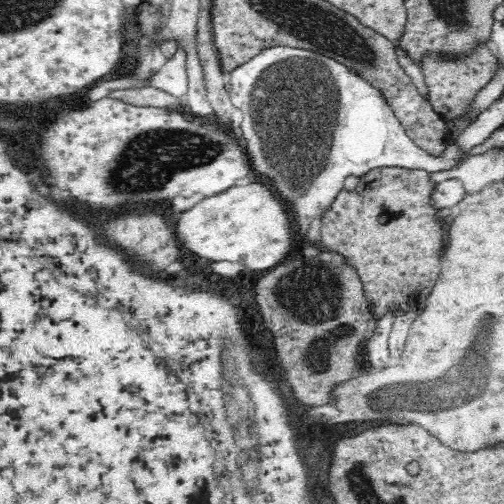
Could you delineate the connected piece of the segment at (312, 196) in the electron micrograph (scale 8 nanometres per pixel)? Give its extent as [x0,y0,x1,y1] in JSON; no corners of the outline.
[230,45,486,238]

